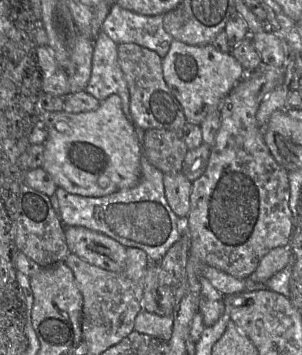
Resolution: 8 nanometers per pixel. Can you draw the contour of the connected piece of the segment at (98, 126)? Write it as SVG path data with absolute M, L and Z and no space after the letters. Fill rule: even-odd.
M110 95L95 110L88 112L41 111L38 121L44 123L48 130L47 139L43 144L42 168L51 175L58 187L71 194L98 198L131 188L138 183L143 146L123 114L118 95Z

